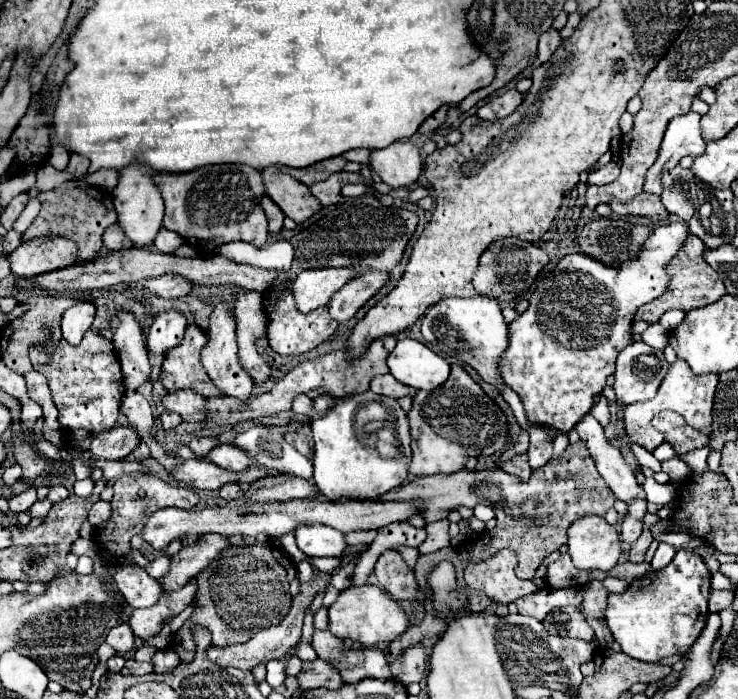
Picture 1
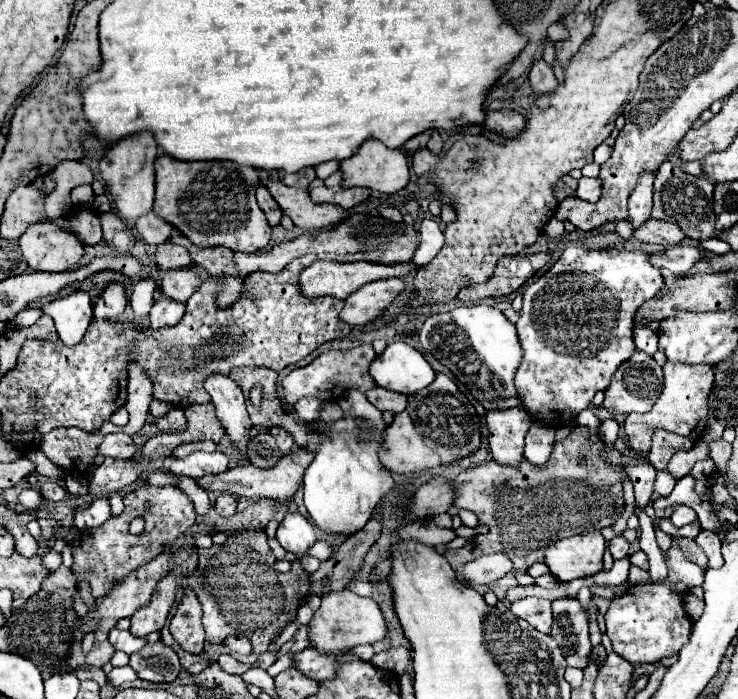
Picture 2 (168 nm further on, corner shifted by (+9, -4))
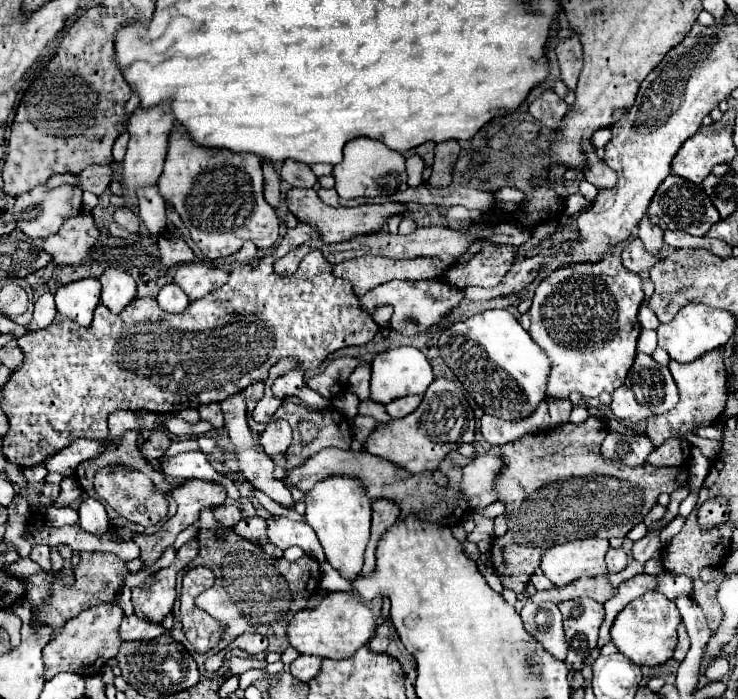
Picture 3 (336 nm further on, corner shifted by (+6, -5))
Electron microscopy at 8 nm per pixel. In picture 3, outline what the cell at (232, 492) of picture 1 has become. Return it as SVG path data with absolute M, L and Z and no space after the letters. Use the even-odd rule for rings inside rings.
M233 503L215 507L215 509L213 509L213 515L215 515L215 521L221 523L223 527L227 527L227 529L235 527L235 525L241 521L241 511L239 511L239 507L233 505Z

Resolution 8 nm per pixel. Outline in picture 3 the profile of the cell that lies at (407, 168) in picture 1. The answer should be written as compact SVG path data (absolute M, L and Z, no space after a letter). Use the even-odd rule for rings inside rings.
M367 137L353 139L345 145L343 161L333 167L333 177L335 177L335 189L343 199L381 197L407 189L405 157L399 155L397 151L387 149L387 145L383 145L381 141L367 139Z

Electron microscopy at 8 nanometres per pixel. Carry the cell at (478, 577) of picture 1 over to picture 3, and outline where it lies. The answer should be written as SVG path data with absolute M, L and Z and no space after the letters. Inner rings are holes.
M607 575L599 577L583 577L579 581L573 581L567 587L553 587L551 591L537 591L531 601L551 601L551 603L561 603L569 599L581 599L581 597L591 597L599 603L609 601L617 593L617 587L609 583Z

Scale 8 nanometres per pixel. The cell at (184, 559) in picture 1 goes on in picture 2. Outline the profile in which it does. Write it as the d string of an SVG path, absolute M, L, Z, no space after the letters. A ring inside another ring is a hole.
M162 552L160 556L156 556L156 560L152 560L152 564L146 564L144 568L138 568L136 572L132 572L132 576L126 576L124 580L116 582L116 586L112 588L112 592L108 592L104 598L96 600L96 610L94 614L86 614L84 616L84 632L96 630L96 644L94 648L84 654L80 648L80 640L76 640L76 648L72 648L70 658L68 658L68 670L76 670L82 664L92 664L92 666L104 666L106 662L110 662L110 658L114 656L114 648L108 642L108 632L114 628L114 624L120 618L130 618L136 610L140 610L142 606L146 606L154 594L154 586L170 572L170 566L174 564L174 552Z

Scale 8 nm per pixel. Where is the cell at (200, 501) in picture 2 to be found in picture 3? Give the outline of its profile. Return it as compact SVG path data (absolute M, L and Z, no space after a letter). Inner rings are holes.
M205 509L197 521L199 525L199 545L201 545L201 553L191 561L191 565L203 565L203 567L209 567L213 573L215 573L215 583L211 589L207 589L205 593L201 593L195 603L201 605L201 607L207 607L207 613L215 619L219 619L225 627L227 627L227 633L221 641L221 645L215 649L223 649L227 643L231 643L237 635L241 633L261 633L269 639L269 649L275 651L275 653L285 653L285 649L289 647L289 641L287 641L287 625L291 621L291 617L299 611L299 609L305 609L311 595L315 593L315 589L319 589L319 579L321 579L321 571L319 571L319 563L311 557L311 555L303 555L299 561L295 563L289 563L285 559L275 559L275 557L269 557L265 555L265 551L261 549L261 545L253 543L253 541L247 541L243 537L239 537L237 533L229 533L227 537L219 537L215 539L213 533L209 531L209 527L221 527L219 523L213 521L213 511L211 509Z

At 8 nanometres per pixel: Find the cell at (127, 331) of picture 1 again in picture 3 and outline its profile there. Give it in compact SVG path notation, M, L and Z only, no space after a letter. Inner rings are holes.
M109 267L99 277L103 291L101 291L101 303L111 309L111 313L119 313L123 307L135 299L135 279L121 269Z

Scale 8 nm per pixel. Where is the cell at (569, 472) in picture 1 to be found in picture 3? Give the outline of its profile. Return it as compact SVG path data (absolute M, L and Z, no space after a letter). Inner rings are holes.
M589 417L581 425L565 423L563 427L547 429L543 433L523 435L517 441L501 447L505 467L497 479L497 493L499 501L507 503L505 515L509 519L509 531L503 537L493 539L491 561L505 587L511 587L515 593L521 593L529 583L533 571L539 567L543 551L555 543L567 543L573 539L587 537L625 537L635 525L645 519L645 515L653 509L661 493L671 495L675 489L687 485L687 463L679 467L653 467L647 463L629 467L621 461L605 459L601 455L601 443L605 435L605 425L597 417Z

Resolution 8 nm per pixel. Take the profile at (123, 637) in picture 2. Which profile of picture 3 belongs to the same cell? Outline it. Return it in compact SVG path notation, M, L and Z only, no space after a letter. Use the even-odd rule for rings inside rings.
M129 615L121 623L121 639L123 641L149 641L165 633L165 627L161 623L145 621L137 615Z

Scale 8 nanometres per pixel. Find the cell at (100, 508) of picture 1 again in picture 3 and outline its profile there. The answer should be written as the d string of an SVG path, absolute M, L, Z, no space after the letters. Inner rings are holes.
M89 497L81 503L79 525L81 525L81 529L85 529L87 533L93 533L93 535L103 535L109 529L109 517L107 517L101 501Z

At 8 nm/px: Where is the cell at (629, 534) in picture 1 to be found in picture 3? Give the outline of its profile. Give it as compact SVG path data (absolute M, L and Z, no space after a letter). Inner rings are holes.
M609 549L605 561L607 561L607 571L609 573L619 573L627 567L627 555L625 555L623 549Z

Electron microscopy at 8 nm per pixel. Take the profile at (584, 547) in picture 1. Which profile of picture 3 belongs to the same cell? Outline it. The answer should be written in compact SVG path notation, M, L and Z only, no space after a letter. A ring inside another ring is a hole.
M597 537L553 545L541 557L541 571L555 587L565 587L581 577L603 575L607 573L607 549L609 541Z

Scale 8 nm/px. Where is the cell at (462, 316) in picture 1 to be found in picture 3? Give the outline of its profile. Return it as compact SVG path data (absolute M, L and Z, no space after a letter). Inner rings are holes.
M483 311L451 325L441 331L439 351L465 391L485 413L505 421L521 421L547 399L545 389L551 361L509 311Z

